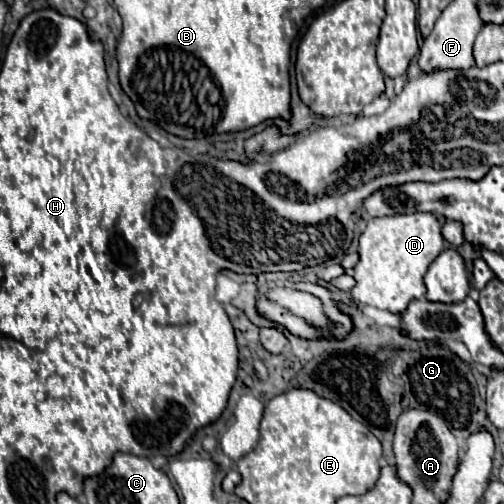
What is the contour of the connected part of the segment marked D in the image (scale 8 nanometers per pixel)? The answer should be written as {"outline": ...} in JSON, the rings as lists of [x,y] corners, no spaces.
{"outline":[[[414,212],[368,220],[368,228],[360,236],[360,260],[354,266],[356,286],[350,292],[352,300],[402,314],[414,298],[426,296],[424,274],[442,250],[444,238],[434,214]]]}

